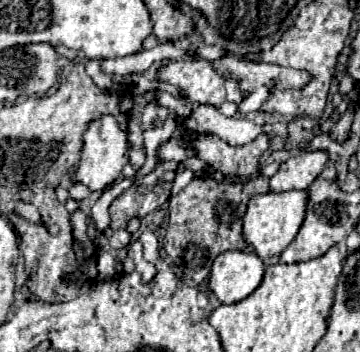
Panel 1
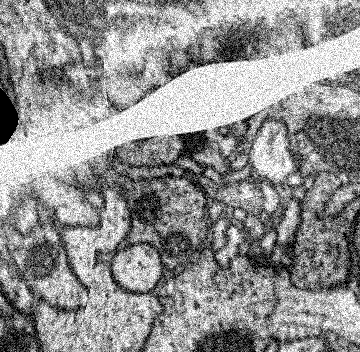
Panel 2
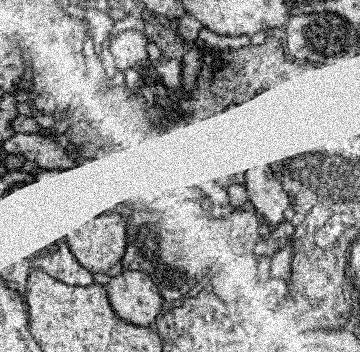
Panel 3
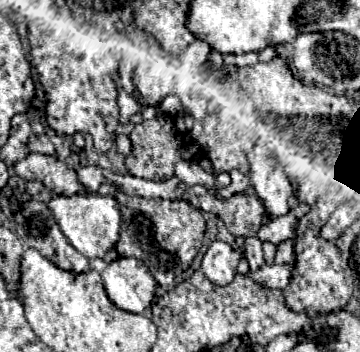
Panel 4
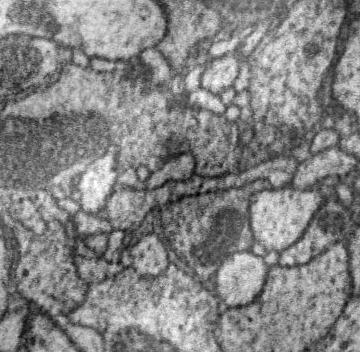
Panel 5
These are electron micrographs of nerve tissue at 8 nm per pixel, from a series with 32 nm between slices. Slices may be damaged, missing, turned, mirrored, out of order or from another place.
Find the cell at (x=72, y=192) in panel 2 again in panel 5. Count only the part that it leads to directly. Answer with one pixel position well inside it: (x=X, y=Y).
(x=333, y=163)

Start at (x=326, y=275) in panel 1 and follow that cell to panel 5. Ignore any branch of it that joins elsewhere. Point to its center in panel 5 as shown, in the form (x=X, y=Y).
(x=299, y=304)

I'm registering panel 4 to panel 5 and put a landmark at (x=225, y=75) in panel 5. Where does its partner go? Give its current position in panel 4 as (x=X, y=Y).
(x=144, y=80)

